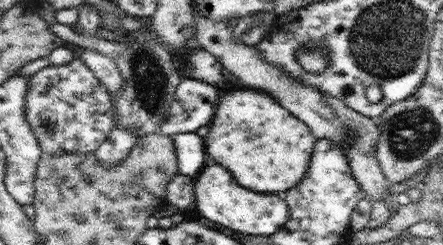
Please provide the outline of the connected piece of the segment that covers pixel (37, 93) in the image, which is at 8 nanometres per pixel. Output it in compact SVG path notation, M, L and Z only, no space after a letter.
M77 55L68 65L50 65L33 74L28 83L25 107L27 123L37 136L42 153L47 155L63 151L69 153L94 152L118 125L118 112L114 107L113 96Z

